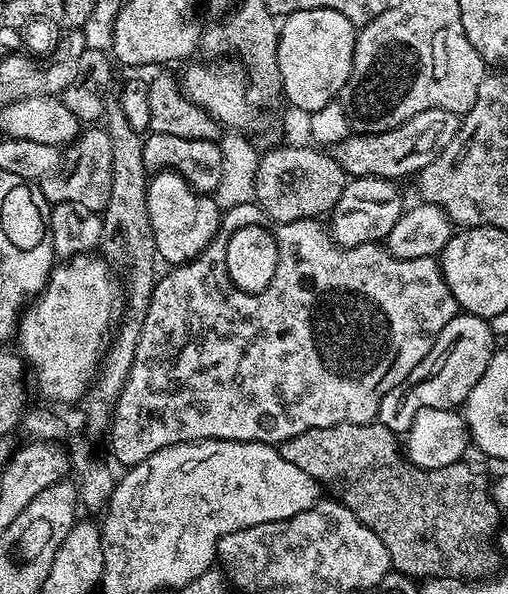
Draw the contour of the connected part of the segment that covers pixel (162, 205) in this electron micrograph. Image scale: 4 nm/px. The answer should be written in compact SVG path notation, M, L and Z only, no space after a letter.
M174 168L160 170L150 175L147 184L147 207L149 224L153 228L155 252L160 259L174 268L193 260L213 240L219 227L221 207L214 197L198 194L184 175Z

